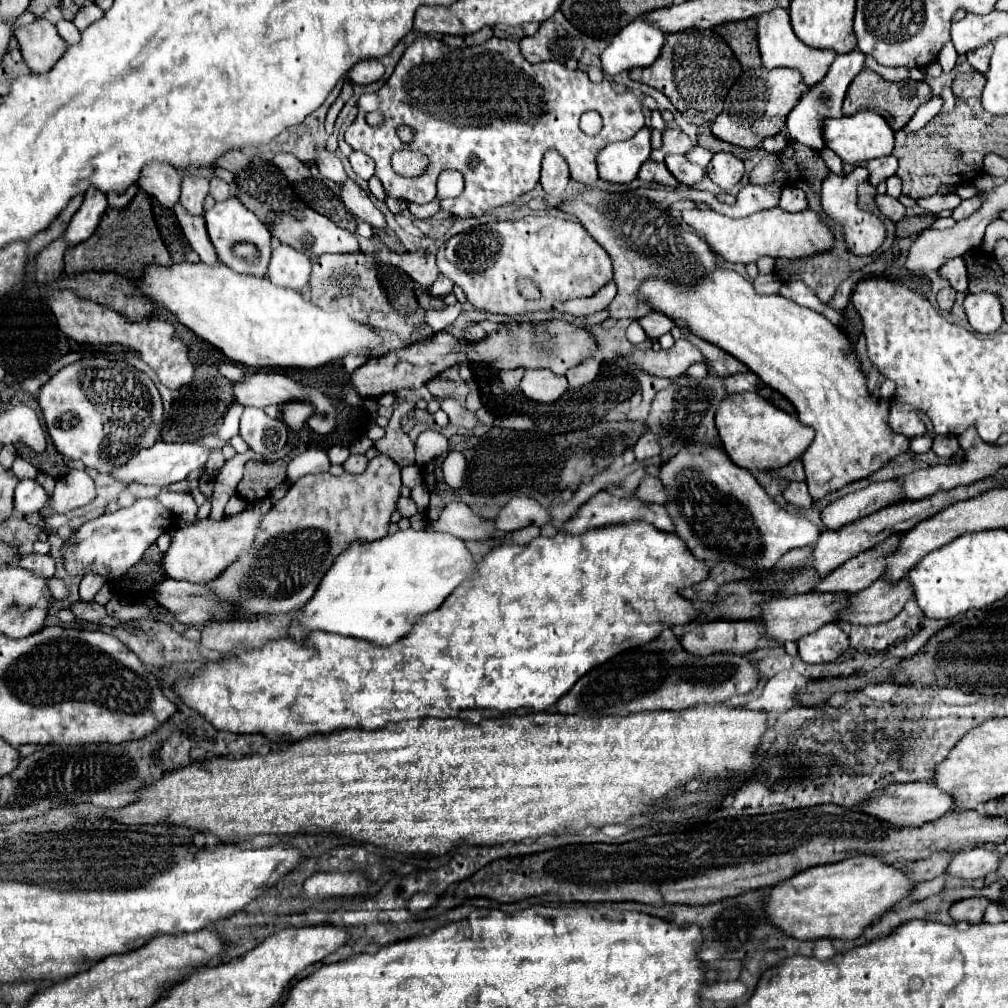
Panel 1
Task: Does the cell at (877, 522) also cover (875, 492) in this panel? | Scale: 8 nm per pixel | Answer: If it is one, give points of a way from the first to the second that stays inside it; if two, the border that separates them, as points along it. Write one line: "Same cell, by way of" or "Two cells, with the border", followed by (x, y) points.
Two cells, with the border (839, 529), (856, 523), (856, 521), (864, 519), (864, 517), (868, 517), (872, 513), (877, 513), (888, 505), (899, 503), (901, 500)

